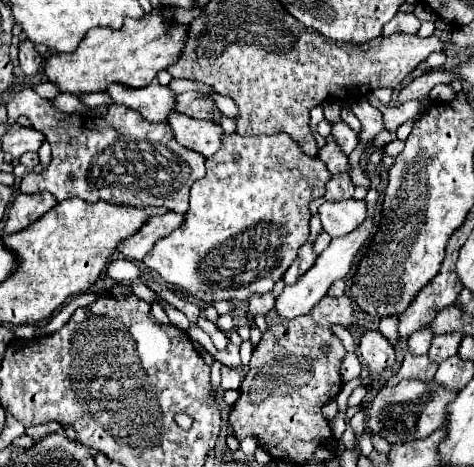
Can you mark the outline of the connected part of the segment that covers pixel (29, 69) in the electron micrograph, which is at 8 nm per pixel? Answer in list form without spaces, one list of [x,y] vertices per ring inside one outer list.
[[[24,41],[20,45],[20,67],[28,77],[34,77],[42,69],[42,57],[34,51],[34,45],[30,41]]]

